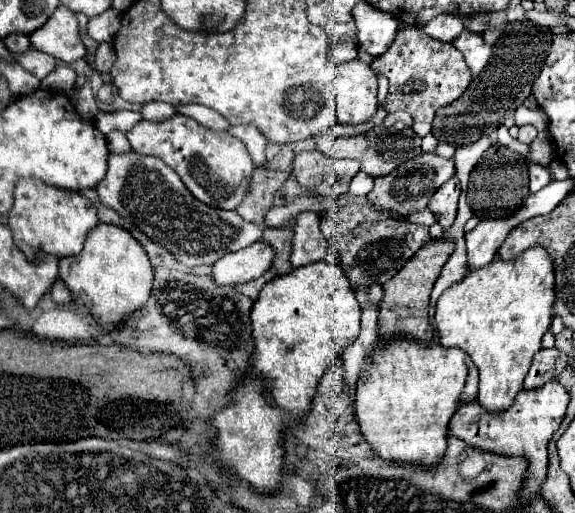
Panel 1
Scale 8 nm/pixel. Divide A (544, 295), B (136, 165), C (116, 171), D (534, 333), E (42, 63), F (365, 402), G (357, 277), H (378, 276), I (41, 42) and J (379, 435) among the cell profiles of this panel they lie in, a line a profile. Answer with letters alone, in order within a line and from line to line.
A D
B C
E
F J
G H
I

